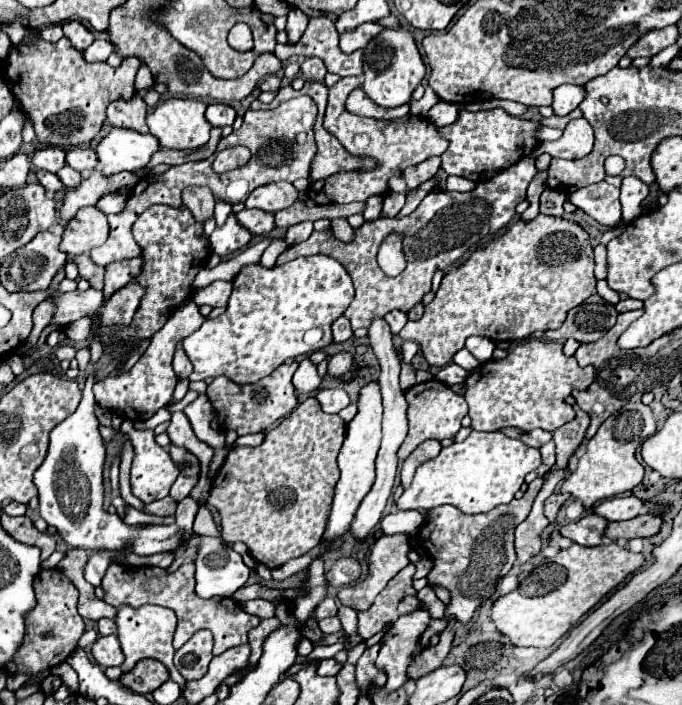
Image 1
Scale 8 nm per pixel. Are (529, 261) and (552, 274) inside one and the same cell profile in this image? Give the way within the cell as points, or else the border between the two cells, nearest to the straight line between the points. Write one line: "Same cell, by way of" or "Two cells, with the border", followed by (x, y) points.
Same cell, by way of (539, 270)

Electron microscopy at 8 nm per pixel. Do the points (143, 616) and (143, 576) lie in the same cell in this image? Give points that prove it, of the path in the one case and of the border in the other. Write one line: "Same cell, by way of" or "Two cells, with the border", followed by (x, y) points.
Two cells, with the border (118, 608), (123, 606), (138, 608), (147, 604), (154, 604), (171, 609), (177, 617), (177, 629), (173, 636), (175, 650)

